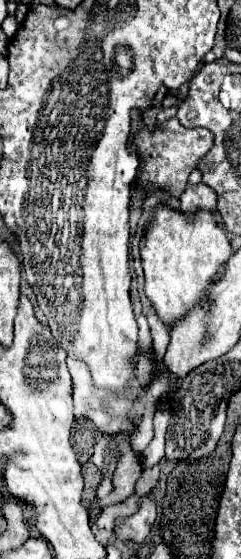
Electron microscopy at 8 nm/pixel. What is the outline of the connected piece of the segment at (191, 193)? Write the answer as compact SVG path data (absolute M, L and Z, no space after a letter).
M187 184L185 192L181 194L181 210L187 218L193 218L199 210L209 210L209 212L217 212L217 194L213 188L205 186L205 184Z

